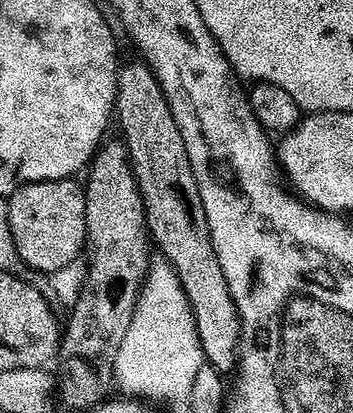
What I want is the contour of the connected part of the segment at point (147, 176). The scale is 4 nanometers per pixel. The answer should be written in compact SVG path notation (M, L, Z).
M144 62L129 64L117 74L117 102L115 120L121 123L125 134L125 142L129 146L128 157L131 169L141 191L141 201L145 204L145 225L152 241L161 247L164 259L177 271L181 285L189 298L193 310L195 326L199 334L199 342L203 346L206 361L212 364L221 374L232 373L237 360L237 345L241 342L241 315L237 313L235 302L231 298L231 290L227 286L227 278L223 278L223 266L219 266L219 258L213 249L211 234L207 226L207 214L203 210L203 202L199 198L199 186L195 182L195 174L191 170L191 162L187 158L187 150L183 138L179 134L179 126L165 101L163 90L155 78L149 65Z

